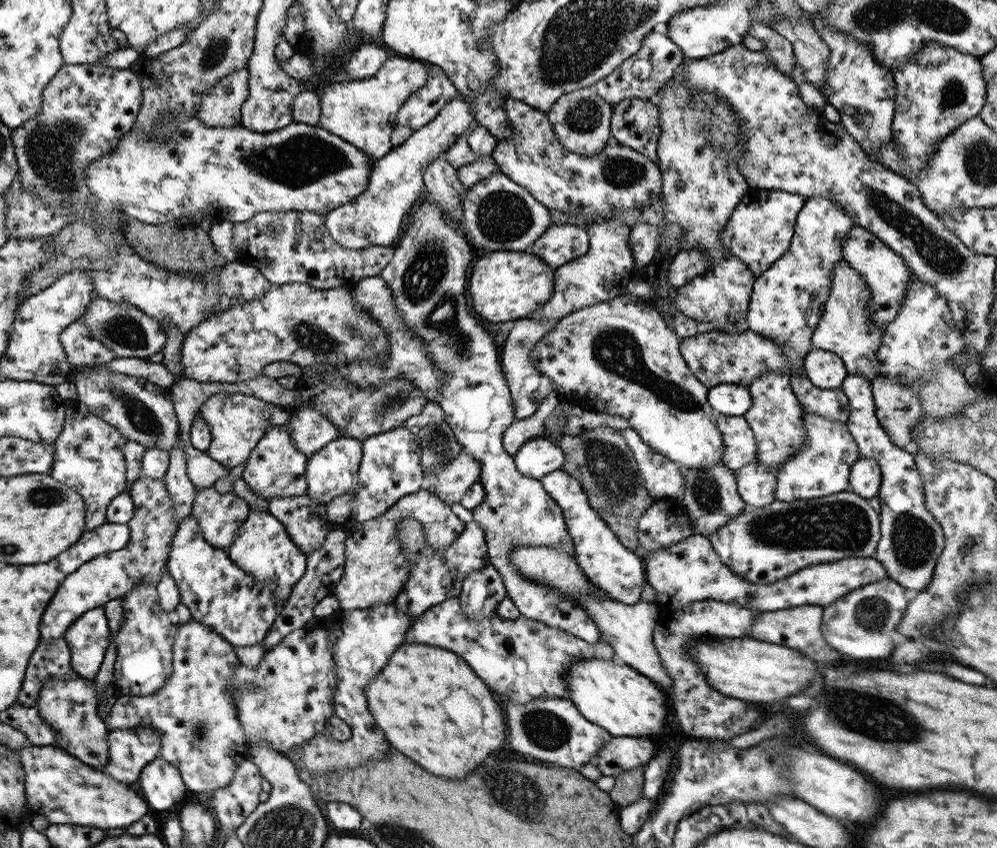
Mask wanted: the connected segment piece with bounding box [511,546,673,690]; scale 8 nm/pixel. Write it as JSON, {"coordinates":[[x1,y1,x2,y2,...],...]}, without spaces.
{"coordinates":[[515,546,511,550,511,561,514,568,523,576,550,585,553,589,566,595,571,601,584,607,592,620,598,625,601,638,614,649,617,660,648,676,650,680,662,684,664,688,672,688,673,678,663,667,659,652,653,643,653,632,660,618,659,607,654,603,637,602,627,605,605,596,603,592,595,590,592,581,578,566,574,554,561,552,549,546]]}

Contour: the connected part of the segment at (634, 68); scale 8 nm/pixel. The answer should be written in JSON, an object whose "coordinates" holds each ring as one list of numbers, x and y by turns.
{"coordinates":[[652,32,647,34,641,42,640,50,627,58,618,68,594,85,598,96,614,106,625,98,654,98,658,89,668,79,674,76,677,68,684,63,686,57,682,49,670,40,667,34]]}

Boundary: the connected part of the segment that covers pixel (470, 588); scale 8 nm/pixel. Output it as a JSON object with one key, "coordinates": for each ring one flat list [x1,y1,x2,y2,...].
{"coordinates":[[489,561,484,568,465,577,458,597,469,620,482,620,497,614,496,607,507,597,507,592,500,573]]}

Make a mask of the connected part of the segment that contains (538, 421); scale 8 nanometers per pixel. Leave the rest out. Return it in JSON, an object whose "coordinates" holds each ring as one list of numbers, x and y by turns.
{"coordinates":[[554,390,544,397,541,405,532,413,532,416,524,420,514,421,503,434,504,450,514,456,518,449,529,440,547,436,545,430,545,418,562,402,560,395]]}

